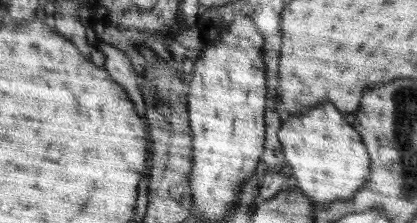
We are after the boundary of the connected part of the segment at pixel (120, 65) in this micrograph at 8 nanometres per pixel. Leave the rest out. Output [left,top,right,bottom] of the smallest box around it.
[95,43,146,123]

